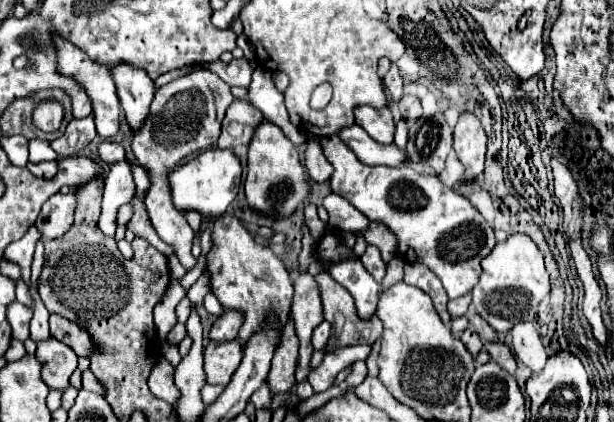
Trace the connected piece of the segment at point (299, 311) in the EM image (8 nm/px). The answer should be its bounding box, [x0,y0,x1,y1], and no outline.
[291,273,323,381]

